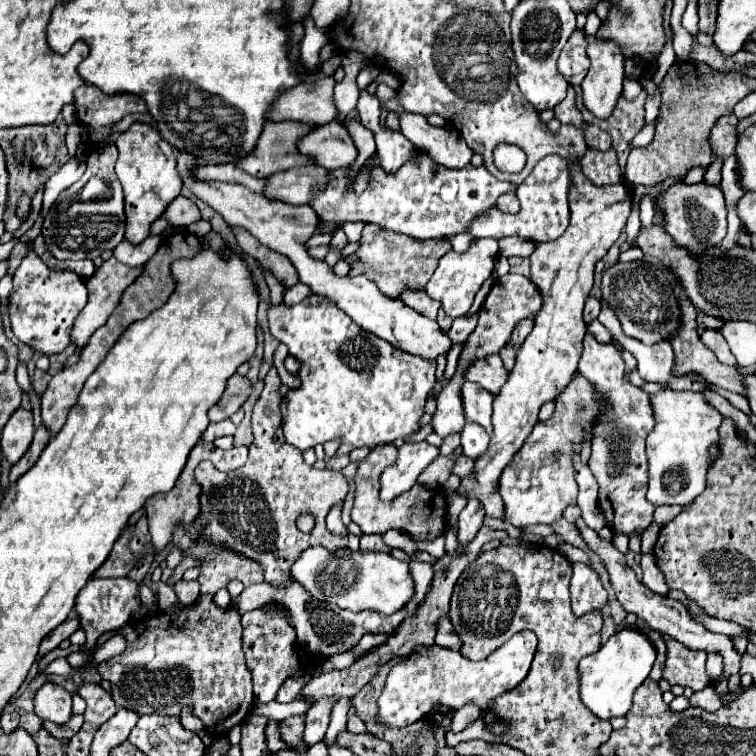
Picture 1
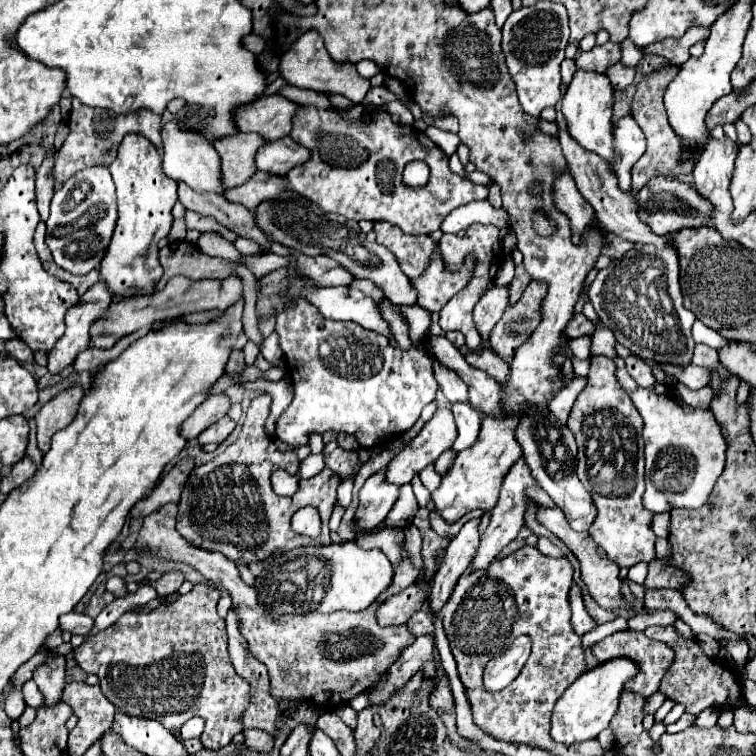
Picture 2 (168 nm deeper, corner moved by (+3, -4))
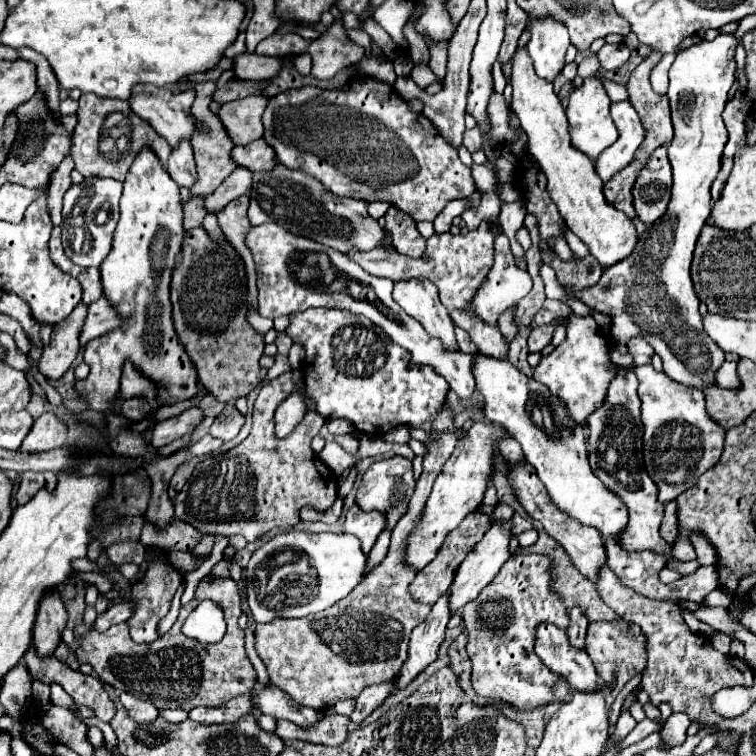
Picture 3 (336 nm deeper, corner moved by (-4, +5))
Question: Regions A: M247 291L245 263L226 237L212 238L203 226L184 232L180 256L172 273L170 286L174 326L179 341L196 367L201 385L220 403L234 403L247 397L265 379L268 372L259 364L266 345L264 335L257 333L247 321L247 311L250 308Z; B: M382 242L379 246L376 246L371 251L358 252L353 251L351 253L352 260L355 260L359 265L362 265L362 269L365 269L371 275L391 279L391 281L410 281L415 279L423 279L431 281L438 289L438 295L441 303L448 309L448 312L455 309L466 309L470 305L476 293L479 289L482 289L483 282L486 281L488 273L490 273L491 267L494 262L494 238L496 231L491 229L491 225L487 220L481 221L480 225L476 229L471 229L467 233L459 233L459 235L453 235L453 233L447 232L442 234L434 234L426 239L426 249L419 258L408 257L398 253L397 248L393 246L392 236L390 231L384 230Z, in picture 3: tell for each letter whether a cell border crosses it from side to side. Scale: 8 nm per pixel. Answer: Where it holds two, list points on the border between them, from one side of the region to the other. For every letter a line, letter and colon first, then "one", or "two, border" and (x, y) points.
A: one
B: one

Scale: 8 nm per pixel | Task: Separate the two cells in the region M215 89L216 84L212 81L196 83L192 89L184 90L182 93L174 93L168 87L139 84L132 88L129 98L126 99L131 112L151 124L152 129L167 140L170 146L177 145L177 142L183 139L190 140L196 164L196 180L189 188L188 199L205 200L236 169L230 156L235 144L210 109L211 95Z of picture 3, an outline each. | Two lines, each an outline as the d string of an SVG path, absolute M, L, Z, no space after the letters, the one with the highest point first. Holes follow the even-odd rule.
M205 81L204 83L196 83L193 85L192 91L195 92L194 100L191 105L191 115L195 120L196 129L194 136L190 139L193 147L194 159L196 164L196 180L189 188L188 199L206 199L217 186L220 185L231 173L236 166L231 159L230 153L235 147L233 141L224 132L223 125L220 125L219 119L215 113L211 112L210 103L212 102L211 95L216 89L215 82Z
M139 84L132 88L129 98L126 100L131 112L151 124L152 129L155 129L160 137L167 140L170 146L175 146L178 141L190 140L194 136L196 126L190 111L194 95L195 92L192 89L174 93L168 87L160 88L151 84Z

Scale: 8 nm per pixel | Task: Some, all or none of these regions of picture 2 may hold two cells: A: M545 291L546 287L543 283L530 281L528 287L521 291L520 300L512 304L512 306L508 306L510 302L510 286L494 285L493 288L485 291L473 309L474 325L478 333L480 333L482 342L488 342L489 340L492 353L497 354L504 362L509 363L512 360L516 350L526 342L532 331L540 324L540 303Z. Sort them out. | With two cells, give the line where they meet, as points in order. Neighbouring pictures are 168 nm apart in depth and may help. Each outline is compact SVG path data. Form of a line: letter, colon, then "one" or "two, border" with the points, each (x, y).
A: two, border (509, 306), (493, 326), (489, 339)

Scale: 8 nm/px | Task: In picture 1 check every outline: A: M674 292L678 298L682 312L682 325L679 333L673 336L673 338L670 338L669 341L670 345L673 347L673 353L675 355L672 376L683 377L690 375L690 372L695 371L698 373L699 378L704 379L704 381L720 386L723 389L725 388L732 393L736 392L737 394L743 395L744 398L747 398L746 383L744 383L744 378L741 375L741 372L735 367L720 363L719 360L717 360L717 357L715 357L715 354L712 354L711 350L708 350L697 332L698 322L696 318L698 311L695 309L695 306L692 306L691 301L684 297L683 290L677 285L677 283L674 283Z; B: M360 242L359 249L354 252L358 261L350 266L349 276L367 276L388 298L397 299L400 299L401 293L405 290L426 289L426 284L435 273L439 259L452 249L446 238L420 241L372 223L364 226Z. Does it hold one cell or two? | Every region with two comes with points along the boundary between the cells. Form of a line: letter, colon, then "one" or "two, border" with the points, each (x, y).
A: one
B: one

